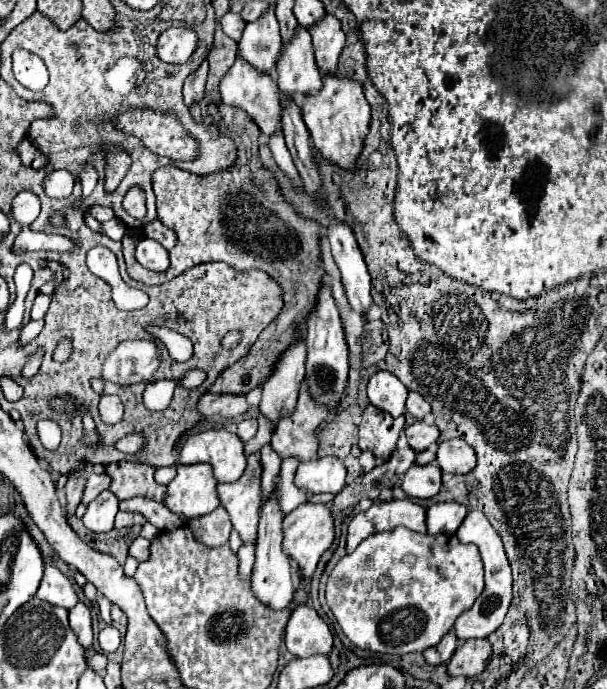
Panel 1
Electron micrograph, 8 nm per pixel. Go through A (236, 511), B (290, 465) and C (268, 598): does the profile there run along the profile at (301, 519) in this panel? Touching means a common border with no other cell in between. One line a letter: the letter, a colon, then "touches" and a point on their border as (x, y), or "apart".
A: apart
B: touches (294, 509)
C: touches (282, 539)

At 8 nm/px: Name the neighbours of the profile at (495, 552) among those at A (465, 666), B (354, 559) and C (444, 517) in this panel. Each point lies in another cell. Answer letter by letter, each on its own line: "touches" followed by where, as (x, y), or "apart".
A: touches (474, 637)
B: touches (483, 574)
C: touches (461, 522)

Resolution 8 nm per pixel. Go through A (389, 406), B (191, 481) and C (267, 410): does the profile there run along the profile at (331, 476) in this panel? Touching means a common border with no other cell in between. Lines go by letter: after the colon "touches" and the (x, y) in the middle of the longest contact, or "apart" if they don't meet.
A: apart
B: apart
C: apart

